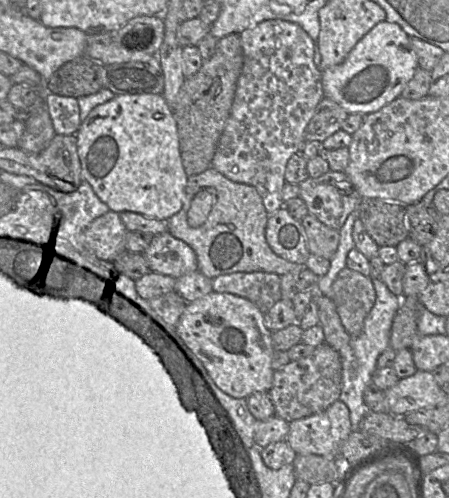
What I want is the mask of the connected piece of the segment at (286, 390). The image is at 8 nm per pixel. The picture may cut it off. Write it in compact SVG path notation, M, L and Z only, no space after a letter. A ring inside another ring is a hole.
M327 343L315 347L312 354L289 361L273 373L272 386L267 391L275 415L291 422L325 410L339 399L342 389L342 368L339 353Z

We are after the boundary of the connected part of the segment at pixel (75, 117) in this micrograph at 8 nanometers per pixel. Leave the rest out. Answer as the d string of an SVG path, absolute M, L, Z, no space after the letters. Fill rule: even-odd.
M44 93L46 108L58 135L75 135L81 125L77 98Z

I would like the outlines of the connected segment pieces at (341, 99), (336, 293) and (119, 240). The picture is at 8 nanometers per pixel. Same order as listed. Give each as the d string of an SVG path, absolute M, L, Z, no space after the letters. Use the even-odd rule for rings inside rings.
M382 21L357 42L342 63L321 71L324 97L337 102L349 114L368 115L400 97L403 88L412 79L418 67L411 37L397 23Z
M345 267L332 284L332 301L347 333L358 336L376 302L372 278Z
M109 211L85 230L85 245L99 259L113 262L126 250L127 228L120 214Z

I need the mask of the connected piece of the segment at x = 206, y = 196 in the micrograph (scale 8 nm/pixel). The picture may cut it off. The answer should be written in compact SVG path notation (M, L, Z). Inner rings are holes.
M209 167L204 172L188 177L181 210L168 219L168 232L188 244L196 253L198 271L210 279L237 272L266 272L279 276L298 274L303 266L287 261L277 255L266 240L269 214L257 189L251 185L230 180Z

